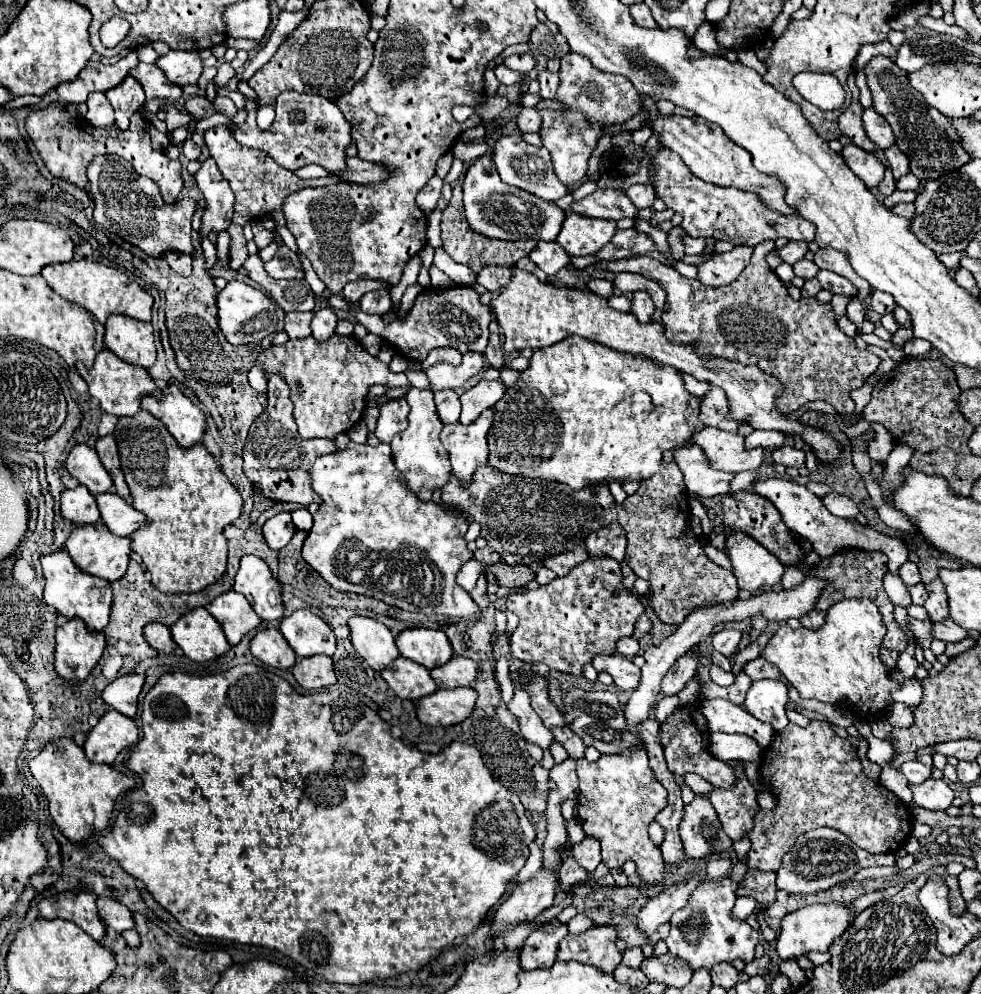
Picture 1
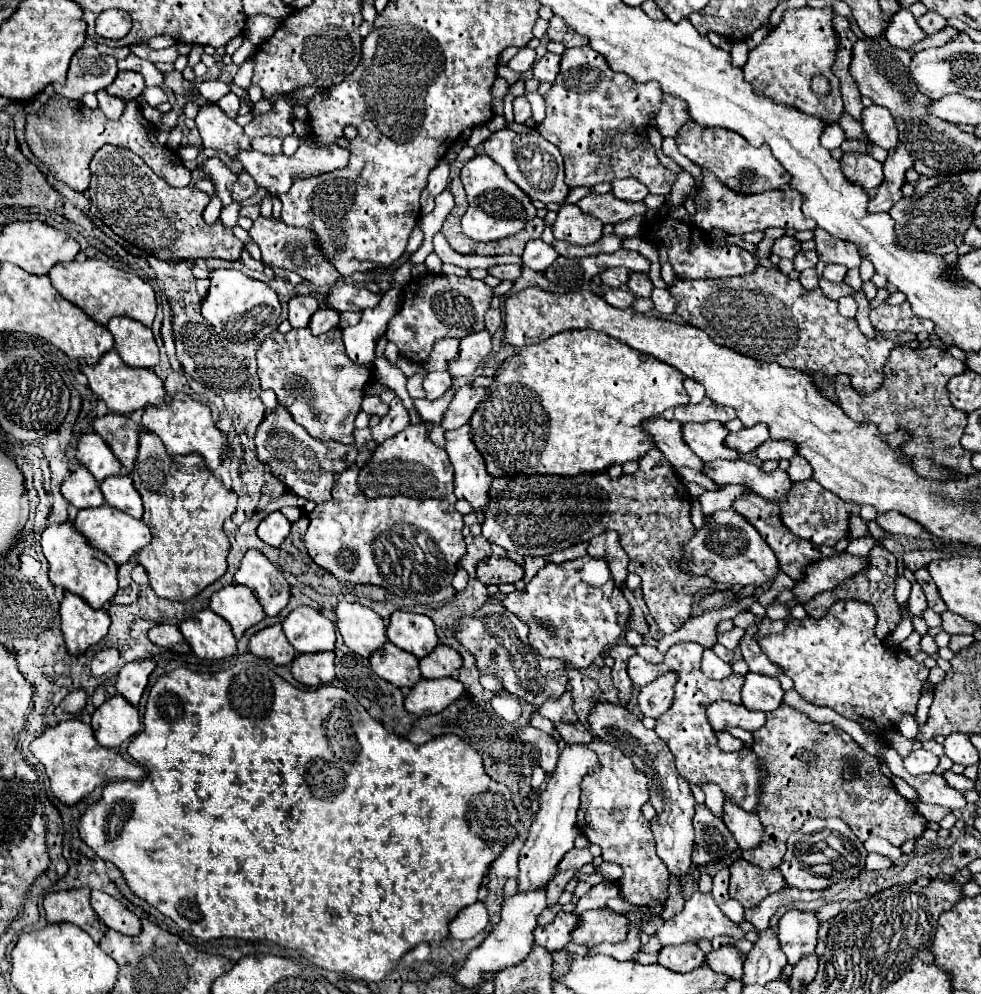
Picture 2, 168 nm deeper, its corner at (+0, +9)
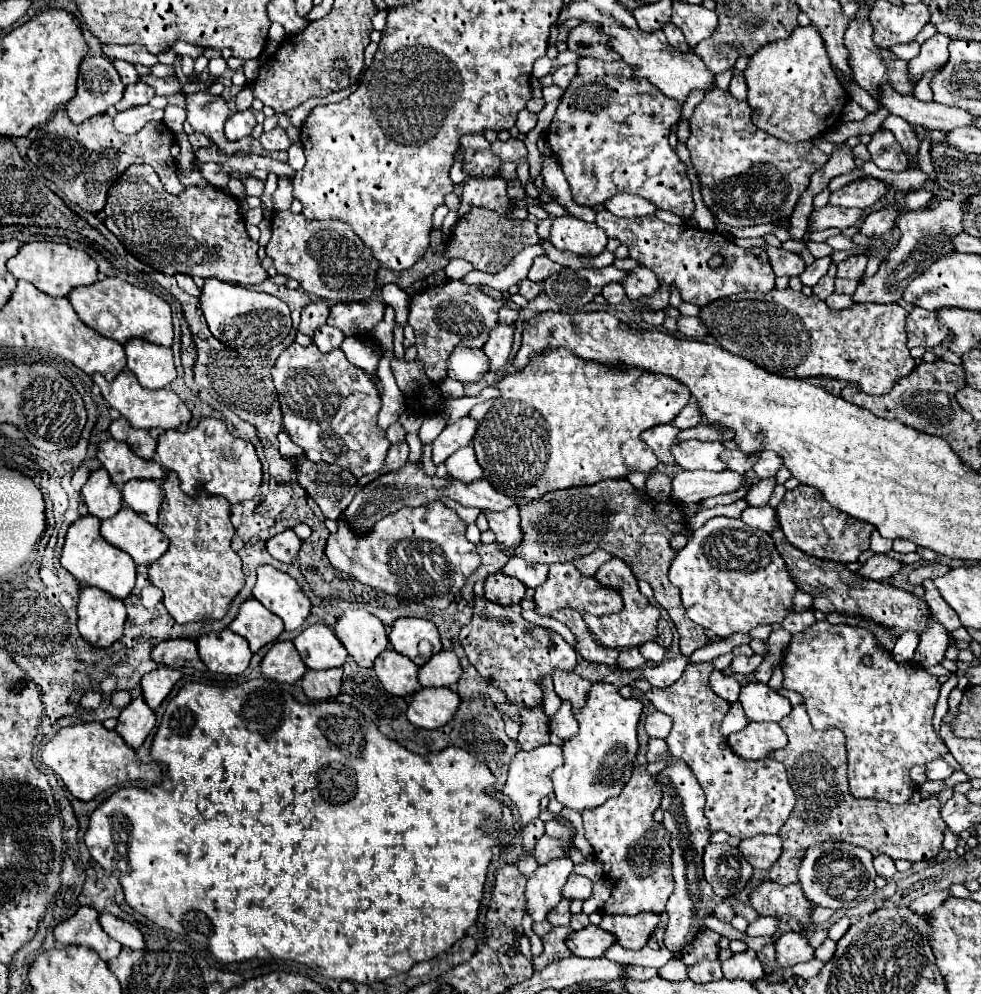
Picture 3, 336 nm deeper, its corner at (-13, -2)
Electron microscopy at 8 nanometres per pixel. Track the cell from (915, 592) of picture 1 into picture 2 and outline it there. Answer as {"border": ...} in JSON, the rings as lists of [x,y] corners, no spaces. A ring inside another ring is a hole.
{"border":[[[918,582],[912,584],[912,594],[910,594],[908,604],[910,604],[910,612],[912,612],[914,616],[922,616],[922,612],[928,608],[926,598],[924,598],[924,592],[922,592],[922,588],[920,588]]]}

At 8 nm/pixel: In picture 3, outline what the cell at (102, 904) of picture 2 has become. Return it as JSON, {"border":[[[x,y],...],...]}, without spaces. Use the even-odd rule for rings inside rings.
{"border":[[[101,913],[99,915],[99,923],[105,929],[105,933],[109,937],[113,937],[115,941],[119,941],[123,947],[129,947],[133,951],[141,951],[145,947],[143,941],[143,933],[129,921],[123,921],[111,913]]]}

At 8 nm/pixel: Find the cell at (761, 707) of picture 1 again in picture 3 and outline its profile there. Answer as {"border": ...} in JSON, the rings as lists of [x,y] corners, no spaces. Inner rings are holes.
{"border":[[[749,683],[739,693],[741,707],[751,721],[781,721],[791,713],[791,703],[787,697],[773,691],[763,683]]]}

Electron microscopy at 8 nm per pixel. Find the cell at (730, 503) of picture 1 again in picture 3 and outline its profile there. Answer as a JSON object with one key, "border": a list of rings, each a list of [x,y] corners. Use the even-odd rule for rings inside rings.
{"border":[[[775,527],[769,535],[773,537],[779,555],[787,563],[793,583],[803,593],[809,593],[813,597],[813,607],[815,609],[821,609],[823,613],[841,611],[841,613],[851,613],[851,615],[865,615],[865,617],[869,617],[877,623],[885,623],[885,627],[889,625],[895,631],[895,635],[901,635],[903,631],[909,631],[909,629],[913,629],[917,633],[921,633],[925,629],[927,605],[925,605],[923,599],[919,599],[913,593],[907,593],[903,589],[897,589],[889,583],[857,579],[857,575],[851,573],[843,563],[811,557],[811,555],[799,551],[797,547],[793,547],[785,539],[785,535],[779,527]]]}

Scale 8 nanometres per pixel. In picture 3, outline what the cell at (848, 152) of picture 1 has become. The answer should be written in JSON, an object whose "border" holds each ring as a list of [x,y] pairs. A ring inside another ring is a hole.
{"border":[[[863,177],[863,179],[857,179],[857,181],[845,185],[839,191],[833,191],[829,203],[839,205],[839,207],[869,209],[885,195],[887,195],[887,185],[883,181],[879,181],[875,177]]]}

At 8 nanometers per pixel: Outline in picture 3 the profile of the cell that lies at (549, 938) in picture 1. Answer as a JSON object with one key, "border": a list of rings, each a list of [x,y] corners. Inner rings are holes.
{"border":[[[587,925],[579,931],[571,931],[565,939],[565,945],[573,951],[577,957],[601,957],[605,949],[609,949],[615,943],[613,935],[603,931],[597,925]]]}

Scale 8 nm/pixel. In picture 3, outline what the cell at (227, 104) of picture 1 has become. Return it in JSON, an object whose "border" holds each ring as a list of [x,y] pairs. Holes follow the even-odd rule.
{"border":[[[237,111],[225,123],[225,135],[229,141],[239,141],[251,133],[255,127],[255,117],[251,111]]]}

